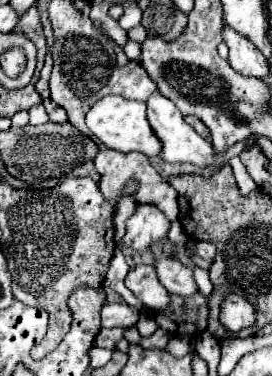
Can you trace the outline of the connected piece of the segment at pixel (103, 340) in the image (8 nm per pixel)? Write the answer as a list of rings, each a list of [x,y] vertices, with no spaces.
[[[101,329],[99,335],[95,337],[95,345],[97,347],[105,347],[105,349],[115,349],[115,343],[123,337],[123,329]]]

